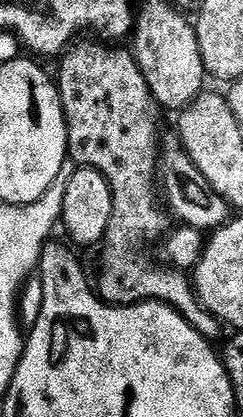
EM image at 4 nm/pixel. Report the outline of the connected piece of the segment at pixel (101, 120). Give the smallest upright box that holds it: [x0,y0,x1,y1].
[58,40,222,340]

